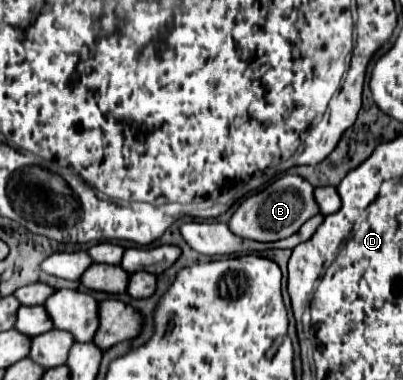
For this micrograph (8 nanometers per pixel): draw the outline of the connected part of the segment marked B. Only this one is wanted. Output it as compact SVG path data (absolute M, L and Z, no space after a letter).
M286 174L266 186L264 190L248 196L242 200L238 210L234 212L232 220L228 222L230 230L242 238L252 238L258 242L272 242L272 240L282 240L300 230L300 226L316 216L320 212L316 200L314 200L314 188L308 180L296 176L296 174Z

